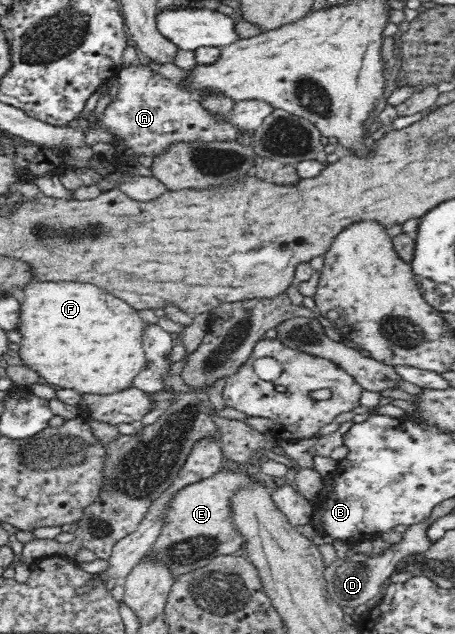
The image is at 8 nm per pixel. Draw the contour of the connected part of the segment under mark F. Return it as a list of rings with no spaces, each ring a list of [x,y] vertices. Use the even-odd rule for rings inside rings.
[[[38,280],[35,282],[34,288],[30,288],[30,292],[26,292],[24,302],[22,302],[22,320],[24,320],[24,326],[20,328],[20,332],[22,332],[24,340],[22,340],[20,356],[26,360],[26,364],[40,372],[44,383],[55,386],[55,388],[70,388],[83,393],[101,395],[114,394],[114,392],[122,392],[122,390],[130,388],[134,377],[144,368],[144,364],[146,364],[144,350],[142,350],[142,336],[144,336],[144,330],[146,330],[146,322],[140,318],[140,314],[132,306],[128,306],[122,298],[116,298],[110,292],[104,292],[104,290],[100,290],[100,287],[94,284],[74,281],[46,282]]]

